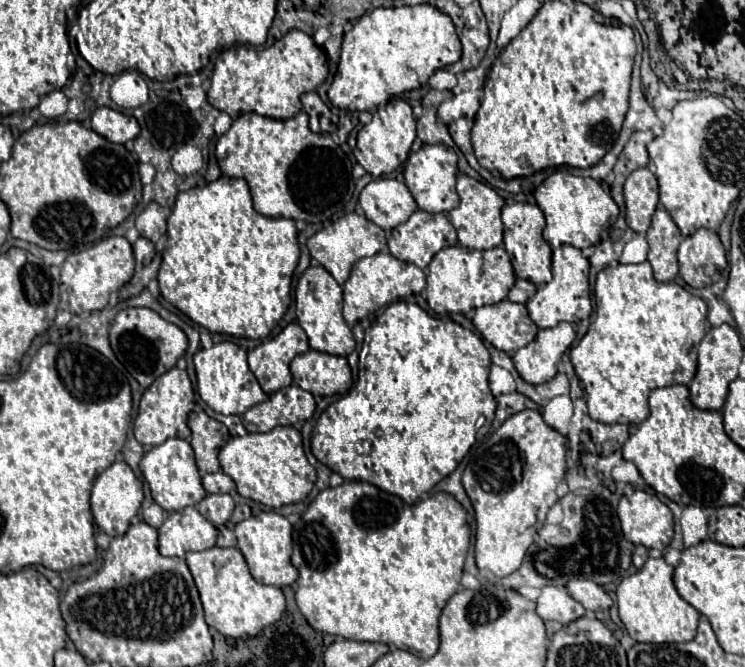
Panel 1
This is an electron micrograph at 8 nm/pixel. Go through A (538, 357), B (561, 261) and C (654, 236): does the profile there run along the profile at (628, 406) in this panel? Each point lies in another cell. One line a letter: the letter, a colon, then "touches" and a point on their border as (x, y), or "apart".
A: touches (572, 345)
B: touches (593, 304)
C: touches (653, 274)

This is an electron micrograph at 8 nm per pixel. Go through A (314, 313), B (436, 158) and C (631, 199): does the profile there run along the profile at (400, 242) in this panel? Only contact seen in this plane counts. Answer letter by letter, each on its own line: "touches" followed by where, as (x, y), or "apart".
A: apart
B: touches (430, 211)
C: apart

